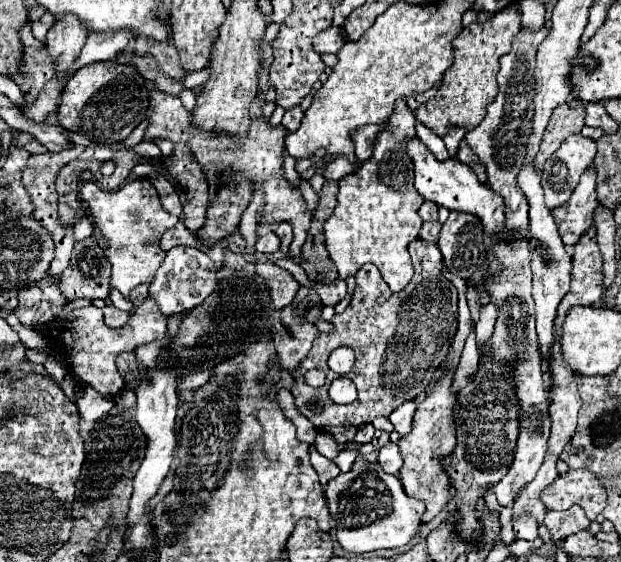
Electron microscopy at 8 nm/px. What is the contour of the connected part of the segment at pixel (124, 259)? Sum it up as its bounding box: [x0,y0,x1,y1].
[81,180,179,298]

